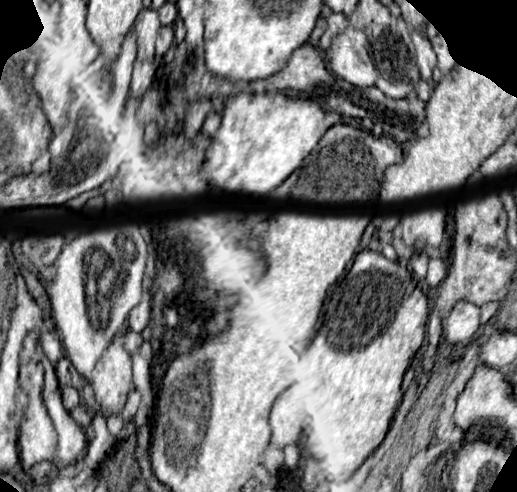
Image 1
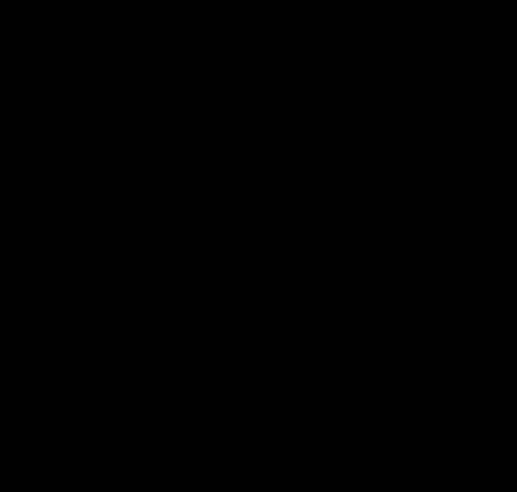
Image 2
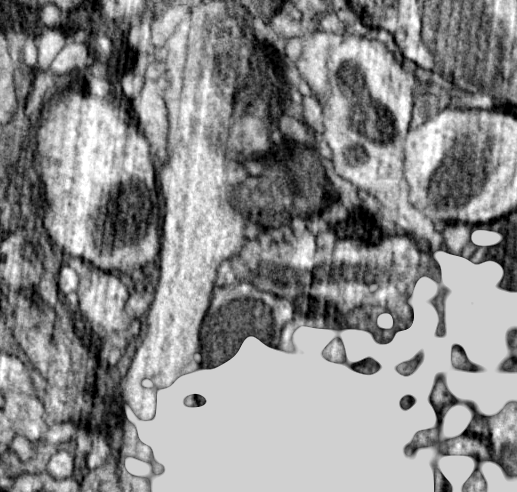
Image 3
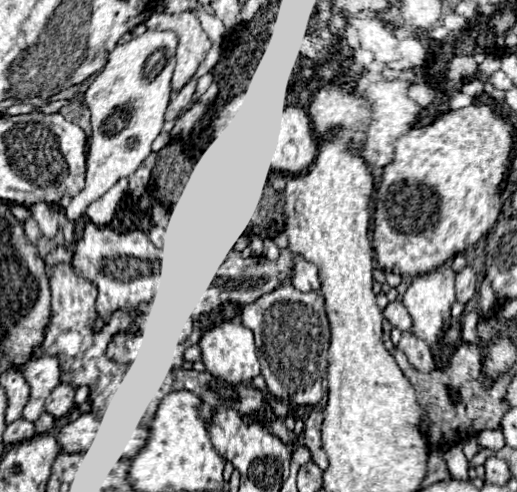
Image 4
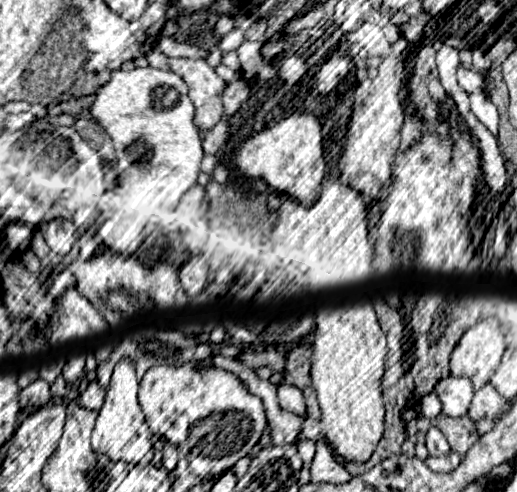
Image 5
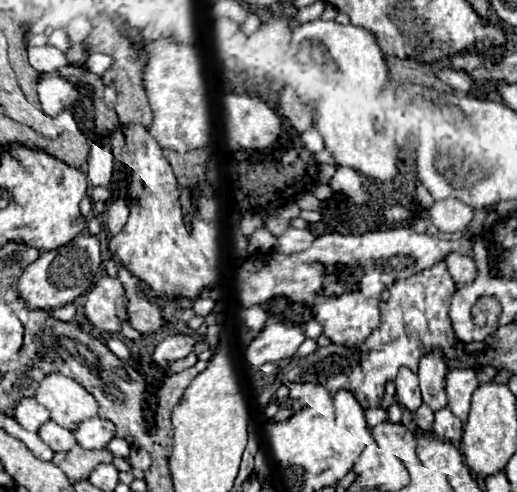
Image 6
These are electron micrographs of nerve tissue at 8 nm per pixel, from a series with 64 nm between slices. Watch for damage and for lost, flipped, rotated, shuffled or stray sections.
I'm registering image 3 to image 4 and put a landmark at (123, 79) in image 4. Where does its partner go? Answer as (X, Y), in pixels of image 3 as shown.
(382, 79)

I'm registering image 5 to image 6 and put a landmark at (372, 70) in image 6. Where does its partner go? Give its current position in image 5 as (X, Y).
(100, 108)

